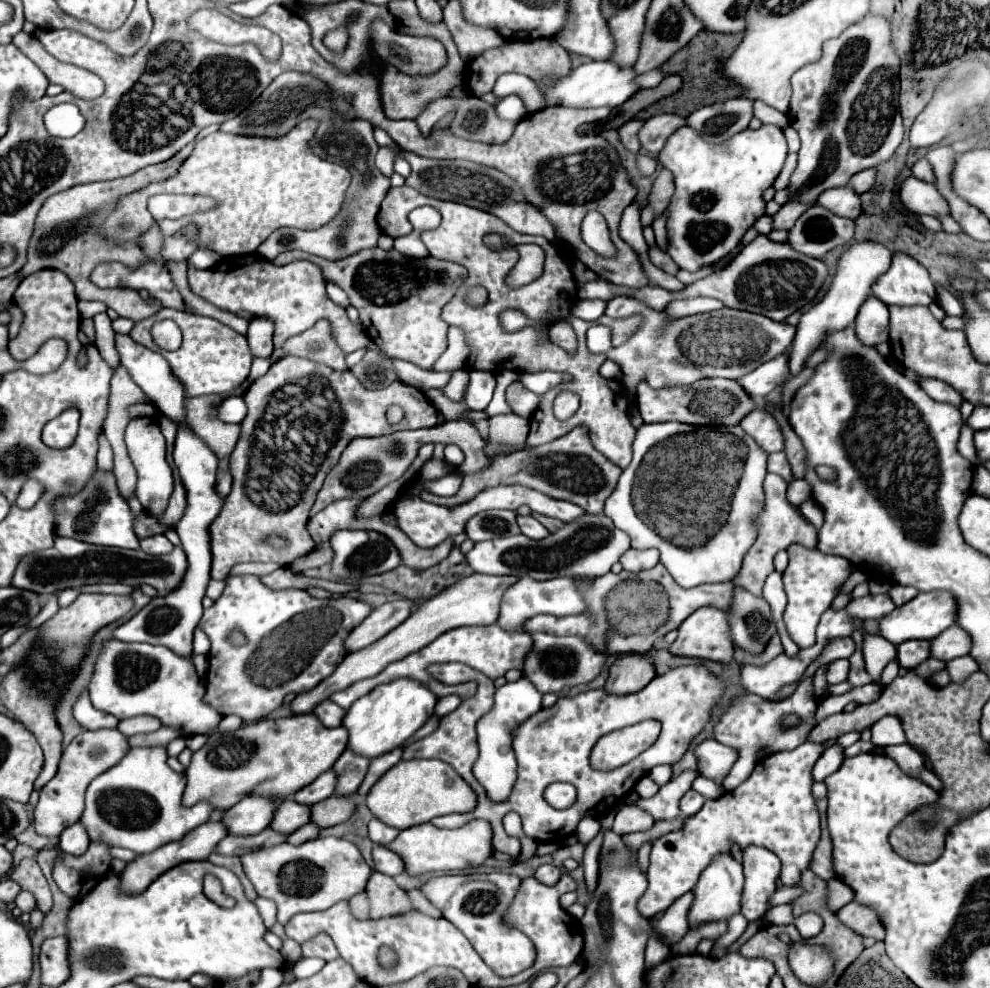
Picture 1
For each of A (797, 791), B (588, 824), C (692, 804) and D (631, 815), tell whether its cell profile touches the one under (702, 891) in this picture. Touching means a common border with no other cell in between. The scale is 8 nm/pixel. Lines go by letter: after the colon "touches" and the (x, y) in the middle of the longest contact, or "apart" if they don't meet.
A: touches (708, 864)
B: apart
C: apart
D: apart

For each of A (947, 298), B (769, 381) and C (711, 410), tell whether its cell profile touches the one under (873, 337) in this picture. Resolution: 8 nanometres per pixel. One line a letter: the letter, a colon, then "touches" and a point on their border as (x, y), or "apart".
A: apart
B: apart
C: apart

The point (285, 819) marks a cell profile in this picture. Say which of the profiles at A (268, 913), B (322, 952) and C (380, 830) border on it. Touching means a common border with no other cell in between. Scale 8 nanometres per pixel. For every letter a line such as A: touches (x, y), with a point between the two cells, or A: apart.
A: apart
B: apart
C: apart

